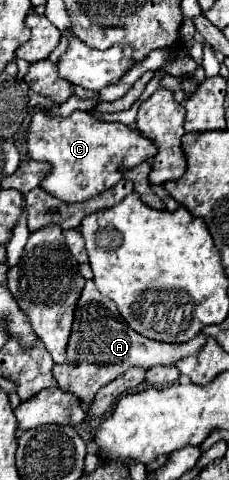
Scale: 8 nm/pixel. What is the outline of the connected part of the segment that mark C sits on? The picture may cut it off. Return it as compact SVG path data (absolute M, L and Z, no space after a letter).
M76 110L70 116L36 112L30 122L28 148L34 160L54 166L40 186L64 202L84 202L112 188L122 178L124 168L132 168L156 154L156 144L140 130L128 128L122 122L98 120L84 110Z

